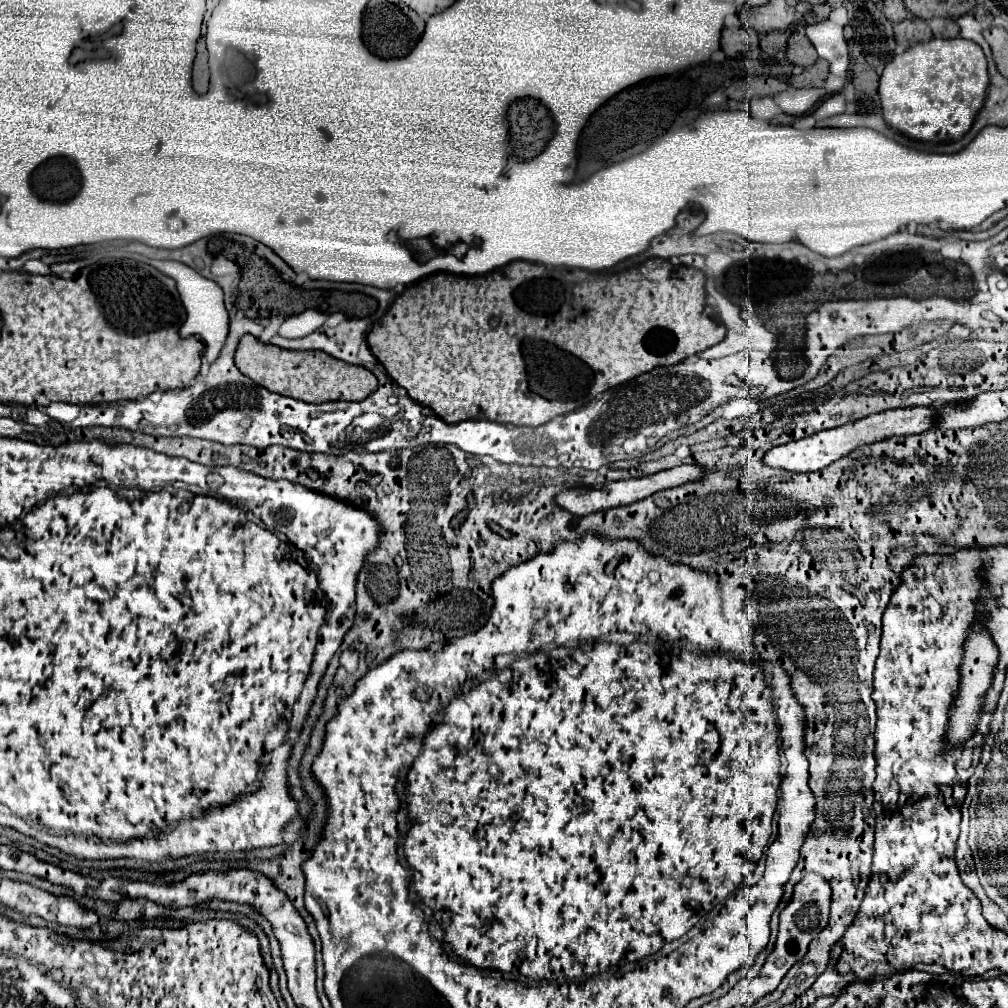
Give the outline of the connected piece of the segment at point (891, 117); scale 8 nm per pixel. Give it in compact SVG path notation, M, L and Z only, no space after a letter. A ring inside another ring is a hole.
M932 38L928 42L912 44L906 52L894 56L882 76L880 76L880 104L884 112L884 120L890 128L908 136L910 140L940 144L944 140L954 142L960 140L972 126L974 116L982 108L984 96L988 88L988 72L986 72L986 56L978 44L966 38Z

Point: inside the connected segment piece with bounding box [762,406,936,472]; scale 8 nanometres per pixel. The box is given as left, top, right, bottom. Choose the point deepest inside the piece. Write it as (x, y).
(815, 452)

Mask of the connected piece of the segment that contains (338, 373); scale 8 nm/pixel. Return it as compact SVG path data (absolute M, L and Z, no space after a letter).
M252 334L242 336L236 350L236 366L242 374L270 392L278 392L302 402L332 402L332 400L364 400L378 388L376 376L364 366L352 366L328 356L326 352L284 350L264 344Z

